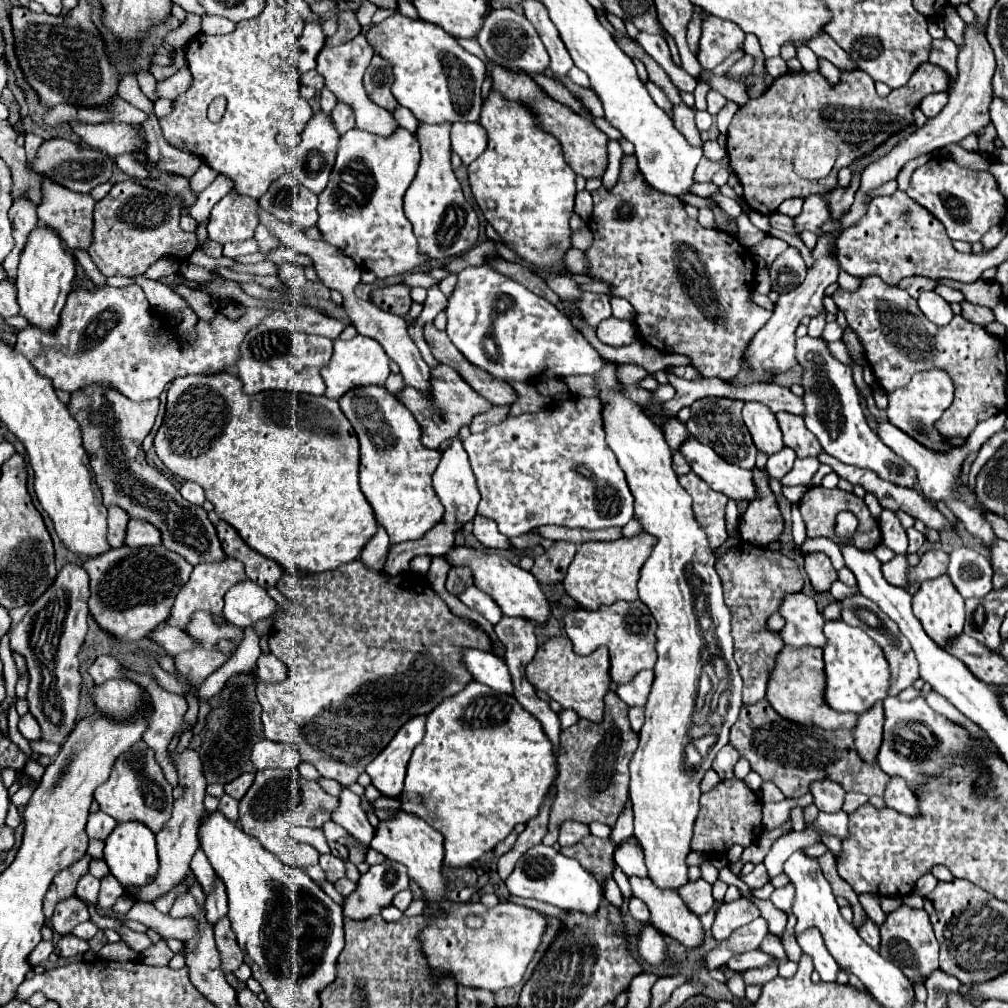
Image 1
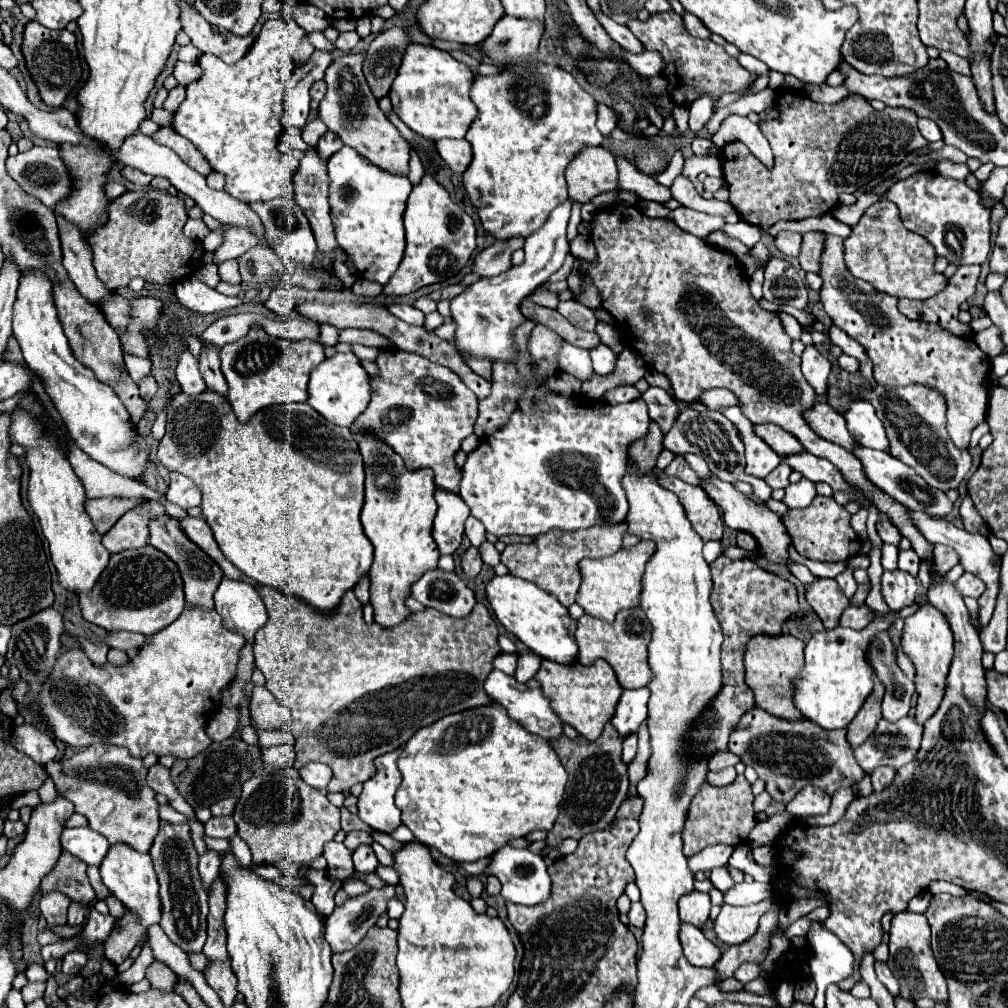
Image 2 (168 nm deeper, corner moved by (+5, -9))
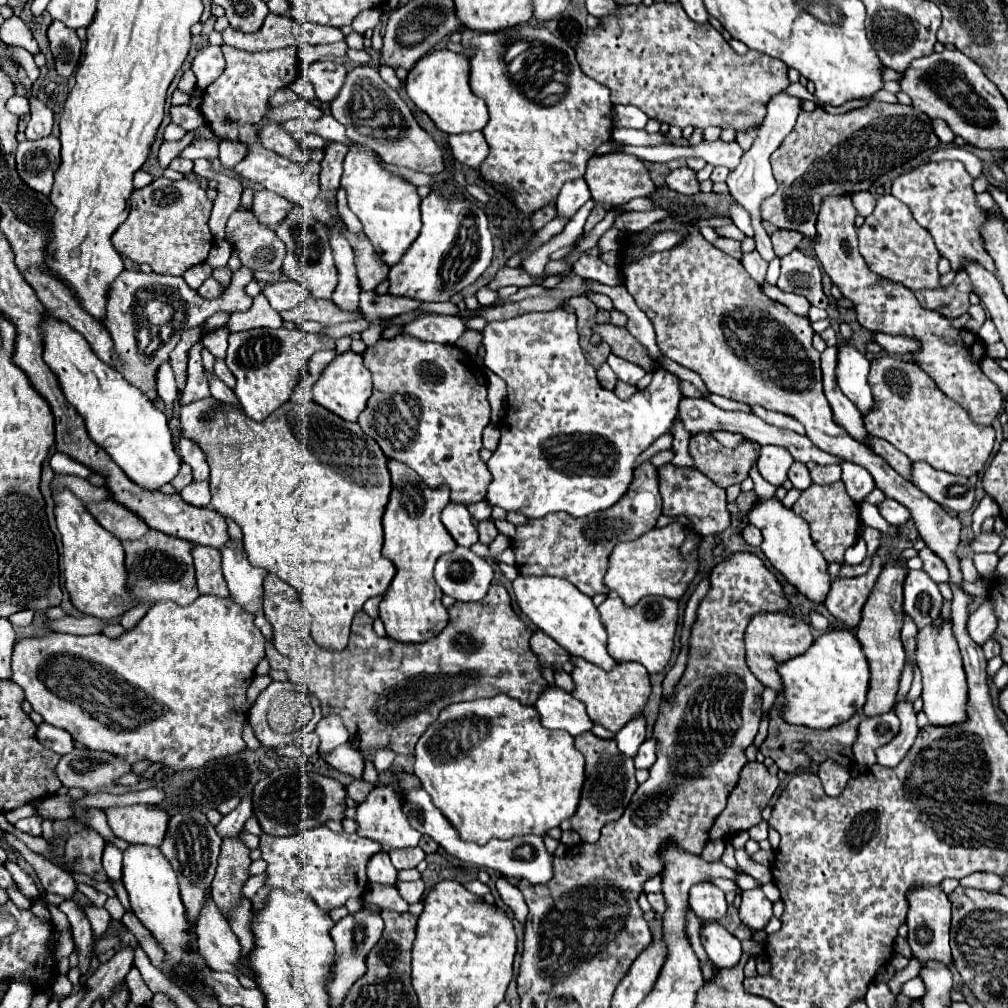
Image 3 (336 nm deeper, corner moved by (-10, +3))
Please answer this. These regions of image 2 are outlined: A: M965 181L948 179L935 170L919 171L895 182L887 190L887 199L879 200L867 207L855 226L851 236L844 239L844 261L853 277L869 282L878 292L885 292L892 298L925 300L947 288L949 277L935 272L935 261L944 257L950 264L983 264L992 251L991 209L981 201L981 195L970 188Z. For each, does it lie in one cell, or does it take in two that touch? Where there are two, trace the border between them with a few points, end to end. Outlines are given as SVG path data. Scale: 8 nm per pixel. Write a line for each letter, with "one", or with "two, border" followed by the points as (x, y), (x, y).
A: two, border (887, 199), (898, 209), (902, 223), (912, 231), (920, 233), (934, 247), (937, 257)

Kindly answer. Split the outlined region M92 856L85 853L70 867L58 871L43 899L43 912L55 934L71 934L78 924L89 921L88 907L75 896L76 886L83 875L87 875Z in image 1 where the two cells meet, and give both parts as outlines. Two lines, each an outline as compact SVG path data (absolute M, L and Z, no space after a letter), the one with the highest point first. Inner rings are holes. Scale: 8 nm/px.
M87 852L77 863L62 869L62 872L58 871L58 874L54 876L49 890L43 899L43 912L48 920L54 914L54 909L59 901L75 896L79 879L90 871L89 865L91 861L93 861L92 856Z
M72 896L56 904L54 914L49 919L55 934L66 936L71 934L74 927L78 924L89 921L90 913L88 907L78 899L78 896Z

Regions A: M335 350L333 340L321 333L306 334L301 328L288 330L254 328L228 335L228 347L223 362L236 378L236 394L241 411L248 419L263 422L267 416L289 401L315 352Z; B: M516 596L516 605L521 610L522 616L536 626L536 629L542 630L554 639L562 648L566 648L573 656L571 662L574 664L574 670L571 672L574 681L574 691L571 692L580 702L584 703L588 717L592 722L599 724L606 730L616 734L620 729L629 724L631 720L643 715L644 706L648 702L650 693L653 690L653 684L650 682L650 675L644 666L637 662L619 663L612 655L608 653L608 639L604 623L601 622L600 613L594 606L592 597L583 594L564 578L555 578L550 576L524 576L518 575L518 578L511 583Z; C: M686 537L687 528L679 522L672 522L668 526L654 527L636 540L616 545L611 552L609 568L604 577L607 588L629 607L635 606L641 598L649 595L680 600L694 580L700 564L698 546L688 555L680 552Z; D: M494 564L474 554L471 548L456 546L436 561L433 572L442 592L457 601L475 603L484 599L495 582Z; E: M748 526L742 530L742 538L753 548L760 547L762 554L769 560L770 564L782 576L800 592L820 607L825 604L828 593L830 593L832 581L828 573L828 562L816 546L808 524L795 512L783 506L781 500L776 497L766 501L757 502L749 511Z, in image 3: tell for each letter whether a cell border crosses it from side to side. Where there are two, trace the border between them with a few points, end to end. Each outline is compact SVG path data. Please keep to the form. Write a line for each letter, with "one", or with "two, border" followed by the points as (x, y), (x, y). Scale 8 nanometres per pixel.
A: one
B: two, border (573, 657), (582, 657), (606, 670), (612, 669), (618, 662)
C: one
D: one
E: two, border (750, 524), (755, 525), (761, 533), (760, 546)

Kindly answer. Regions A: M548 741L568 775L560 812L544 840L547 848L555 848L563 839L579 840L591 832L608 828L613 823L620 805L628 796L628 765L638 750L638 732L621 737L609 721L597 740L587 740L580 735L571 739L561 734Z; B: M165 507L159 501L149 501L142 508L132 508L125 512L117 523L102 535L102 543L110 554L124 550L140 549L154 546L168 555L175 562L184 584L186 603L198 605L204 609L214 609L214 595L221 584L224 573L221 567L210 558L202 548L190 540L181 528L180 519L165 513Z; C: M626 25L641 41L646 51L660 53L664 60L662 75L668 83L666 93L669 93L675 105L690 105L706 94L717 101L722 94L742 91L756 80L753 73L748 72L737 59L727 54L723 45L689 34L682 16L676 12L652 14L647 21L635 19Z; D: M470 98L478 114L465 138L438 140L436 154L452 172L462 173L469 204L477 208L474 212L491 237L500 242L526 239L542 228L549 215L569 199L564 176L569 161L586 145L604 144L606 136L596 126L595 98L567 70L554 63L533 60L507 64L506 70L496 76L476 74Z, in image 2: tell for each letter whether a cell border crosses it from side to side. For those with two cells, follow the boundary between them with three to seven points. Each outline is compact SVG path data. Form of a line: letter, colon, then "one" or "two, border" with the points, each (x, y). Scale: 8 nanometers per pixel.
A: two, border (622, 737), (621, 758), (627, 765)
B: two, border (164, 513), (153, 516), (147, 523), (149, 544)
C: one
D: two, border (465, 137), (471, 147), (472, 157), (463, 173)

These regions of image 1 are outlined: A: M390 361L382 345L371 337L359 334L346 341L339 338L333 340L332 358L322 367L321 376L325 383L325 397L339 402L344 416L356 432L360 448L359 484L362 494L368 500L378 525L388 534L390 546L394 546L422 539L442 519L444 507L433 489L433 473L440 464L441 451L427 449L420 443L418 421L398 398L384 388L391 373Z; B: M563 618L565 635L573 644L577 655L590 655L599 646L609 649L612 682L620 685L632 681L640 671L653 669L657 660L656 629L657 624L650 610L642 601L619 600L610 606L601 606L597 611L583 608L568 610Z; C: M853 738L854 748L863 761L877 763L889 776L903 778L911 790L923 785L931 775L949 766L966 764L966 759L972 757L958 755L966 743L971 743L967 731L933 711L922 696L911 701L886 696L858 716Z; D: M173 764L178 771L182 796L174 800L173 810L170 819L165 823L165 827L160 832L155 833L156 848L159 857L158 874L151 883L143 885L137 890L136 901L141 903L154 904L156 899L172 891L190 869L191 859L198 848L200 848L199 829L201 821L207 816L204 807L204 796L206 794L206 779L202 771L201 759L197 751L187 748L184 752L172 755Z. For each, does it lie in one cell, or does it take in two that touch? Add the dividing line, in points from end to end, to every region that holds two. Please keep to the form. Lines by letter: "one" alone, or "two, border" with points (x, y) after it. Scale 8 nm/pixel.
A: two, border (383, 386), (371, 384), (358, 386), (350, 389), (339, 401)
B: one
C: two, border (882, 701), (884, 720), (881, 744), (877, 750), (877, 762)
D: one

